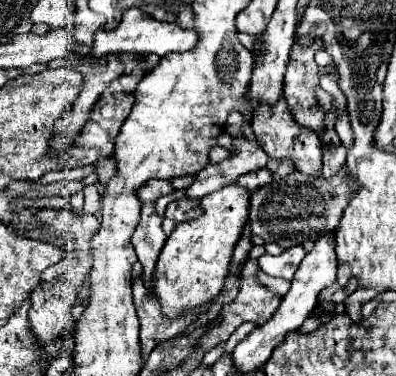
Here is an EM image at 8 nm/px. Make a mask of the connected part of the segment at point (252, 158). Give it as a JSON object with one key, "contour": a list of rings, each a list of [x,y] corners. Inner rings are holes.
{"contour":[[[242,135],[232,137],[230,153],[232,155],[226,161],[204,167],[196,175],[194,183],[186,189],[186,197],[200,199],[208,193],[214,193],[214,191],[234,183],[240,175],[266,167],[266,161],[268,161],[268,155],[264,153],[264,149],[258,141],[248,141]]]}

